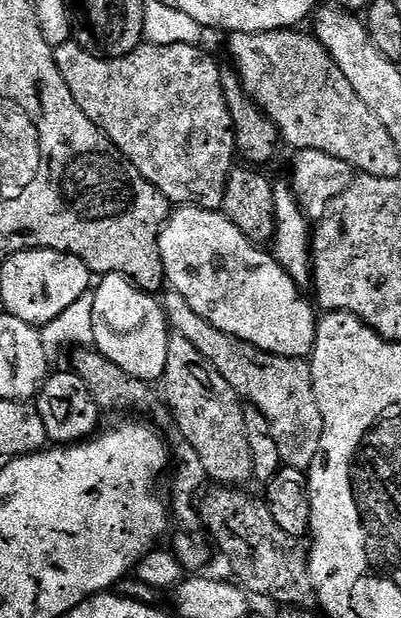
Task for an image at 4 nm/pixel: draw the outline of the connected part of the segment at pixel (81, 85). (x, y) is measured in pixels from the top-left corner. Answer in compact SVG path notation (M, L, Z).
M69 42L54 48L56 66L68 82L68 90L72 90L72 98L80 110L84 110L86 117L97 126L99 130L122 154L122 159L127 160L160 194L164 194L166 199L174 206L189 206L191 208L203 208L209 212L217 212L224 202L224 190L230 177L230 171L236 167L236 149L233 142L234 128L231 126L232 114L228 114L228 106L224 102L224 90L220 86L220 74L222 68L212 57L197 44L192 46L156 46L155 44L143 43L135 52L130 52L126 56L121 56L118 60L107 60L101 56L94 56L91 52L86 52L76 42Z

